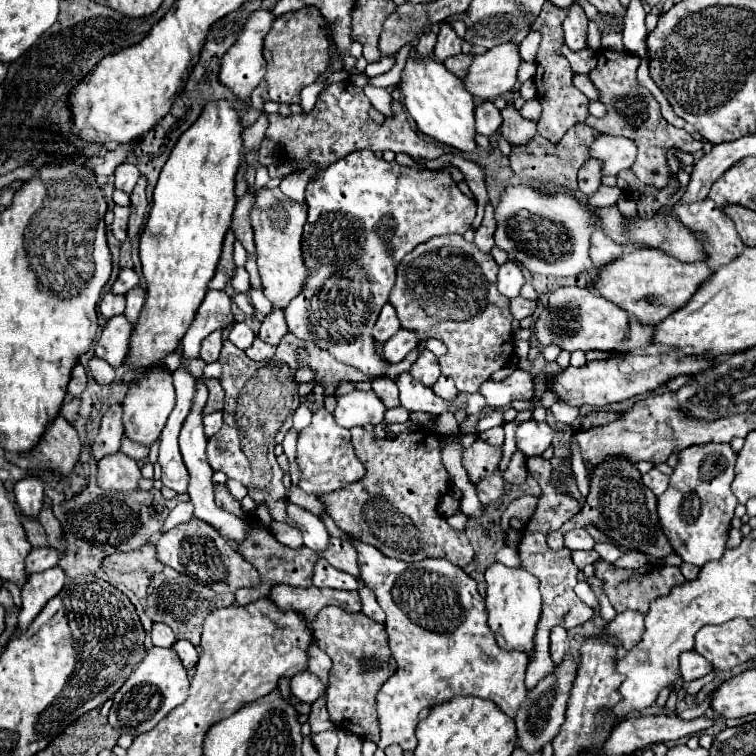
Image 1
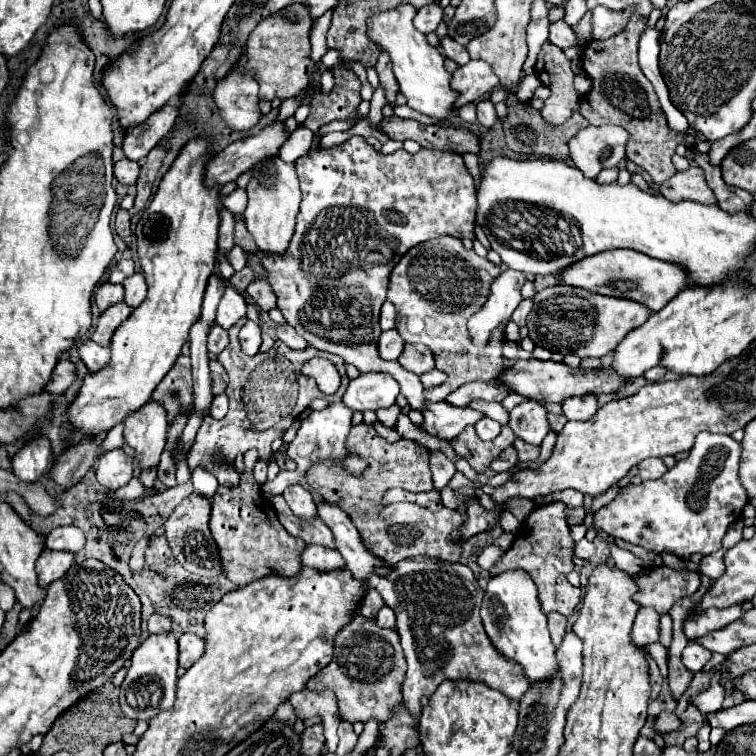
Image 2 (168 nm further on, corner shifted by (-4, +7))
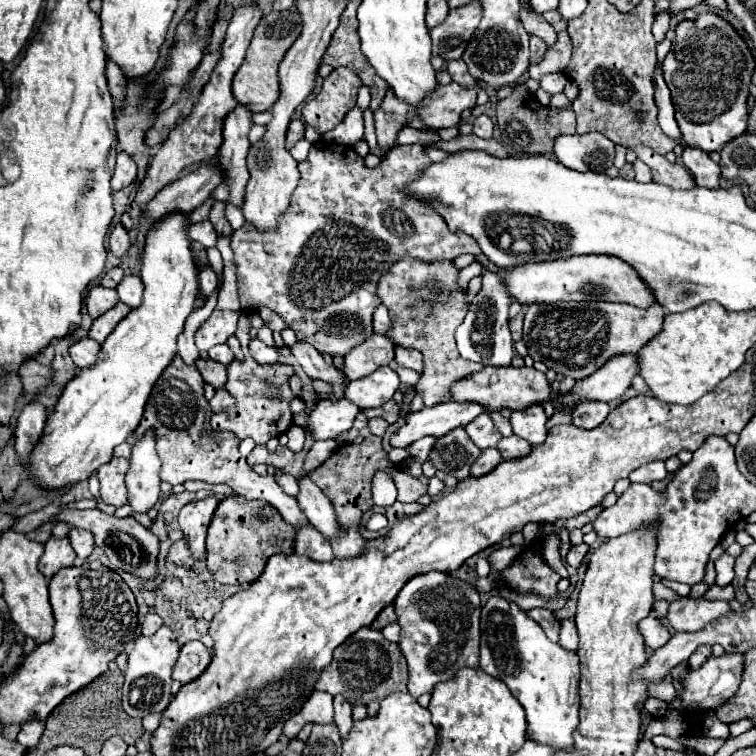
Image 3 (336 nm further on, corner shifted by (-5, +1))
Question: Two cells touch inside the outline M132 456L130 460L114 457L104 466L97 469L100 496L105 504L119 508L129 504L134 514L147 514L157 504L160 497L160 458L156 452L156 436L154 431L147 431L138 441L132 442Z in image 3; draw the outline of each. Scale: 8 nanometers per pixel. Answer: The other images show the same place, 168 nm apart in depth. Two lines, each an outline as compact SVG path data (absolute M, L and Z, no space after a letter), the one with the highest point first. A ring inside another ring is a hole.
M147 431L138 441L132 442L130 468L125 476L127 504L134 514L147 514L157 504L160 497L160 458L156 452L156 436L154 431Z
M114 457L104 466L97 469L99 478L100 496L105 504L119 508L127 502L125 476L130 468L130 460Z

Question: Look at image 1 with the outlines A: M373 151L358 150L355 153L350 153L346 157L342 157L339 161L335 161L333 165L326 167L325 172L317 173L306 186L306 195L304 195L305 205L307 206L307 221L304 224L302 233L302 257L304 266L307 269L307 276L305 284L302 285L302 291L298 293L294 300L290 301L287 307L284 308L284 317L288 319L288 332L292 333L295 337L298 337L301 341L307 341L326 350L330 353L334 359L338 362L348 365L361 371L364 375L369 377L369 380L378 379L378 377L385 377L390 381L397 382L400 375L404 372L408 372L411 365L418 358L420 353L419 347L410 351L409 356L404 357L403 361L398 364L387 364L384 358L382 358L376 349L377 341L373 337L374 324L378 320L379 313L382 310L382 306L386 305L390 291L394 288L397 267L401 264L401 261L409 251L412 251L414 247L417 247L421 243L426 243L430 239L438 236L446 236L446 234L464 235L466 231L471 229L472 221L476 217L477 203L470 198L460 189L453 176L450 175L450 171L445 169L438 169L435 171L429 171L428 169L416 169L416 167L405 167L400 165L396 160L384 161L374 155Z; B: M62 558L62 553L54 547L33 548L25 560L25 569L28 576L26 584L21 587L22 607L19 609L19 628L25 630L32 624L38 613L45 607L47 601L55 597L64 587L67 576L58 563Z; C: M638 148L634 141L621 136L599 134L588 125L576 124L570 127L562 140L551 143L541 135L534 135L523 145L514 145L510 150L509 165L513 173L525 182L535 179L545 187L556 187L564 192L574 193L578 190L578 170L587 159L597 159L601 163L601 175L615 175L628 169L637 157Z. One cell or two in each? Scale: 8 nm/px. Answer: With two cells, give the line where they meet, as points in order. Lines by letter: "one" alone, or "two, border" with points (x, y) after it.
A: one
B: two, border (57, 566), (51, 566), (40, 572), (33, 572), (29, 576)
C: two, border (598, 133), (586, 149), (587, 158)

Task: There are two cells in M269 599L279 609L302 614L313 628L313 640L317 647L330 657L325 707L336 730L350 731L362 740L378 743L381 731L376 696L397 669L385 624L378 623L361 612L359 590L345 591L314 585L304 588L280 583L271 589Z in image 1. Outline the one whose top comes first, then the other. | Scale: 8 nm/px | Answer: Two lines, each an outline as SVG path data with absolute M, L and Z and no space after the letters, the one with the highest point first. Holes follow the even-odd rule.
M280 583L271 589L269 599L279 609L298 611L309 624L312 624L316 614L324 607L340 607L348 613L359 613L362 608L359 590L345 591L314 585L304 588Z
M324 607L312 621L313 640L331 660L327 682L326 710L336 730L350 731L362 740L379 742L378 690L395 673L397 663L389 647L385 624L364 613L348 613L340 607Z

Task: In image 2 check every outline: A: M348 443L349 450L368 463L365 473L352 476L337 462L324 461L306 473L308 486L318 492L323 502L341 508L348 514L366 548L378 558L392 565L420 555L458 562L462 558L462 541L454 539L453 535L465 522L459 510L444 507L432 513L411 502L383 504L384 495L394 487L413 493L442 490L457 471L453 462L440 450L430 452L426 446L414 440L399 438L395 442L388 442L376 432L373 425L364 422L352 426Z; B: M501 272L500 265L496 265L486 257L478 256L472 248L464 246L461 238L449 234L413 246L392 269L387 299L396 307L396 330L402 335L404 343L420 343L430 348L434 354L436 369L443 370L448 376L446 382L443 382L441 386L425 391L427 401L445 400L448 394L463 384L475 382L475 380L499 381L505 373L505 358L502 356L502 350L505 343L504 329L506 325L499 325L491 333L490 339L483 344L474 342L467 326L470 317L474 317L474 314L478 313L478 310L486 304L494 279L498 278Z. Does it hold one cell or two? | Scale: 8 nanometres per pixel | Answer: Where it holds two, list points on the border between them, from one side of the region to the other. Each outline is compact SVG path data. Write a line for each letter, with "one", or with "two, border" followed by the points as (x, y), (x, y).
A: two, border (431, 452), (429, 454), (429, 467), (434, 488)
B: one

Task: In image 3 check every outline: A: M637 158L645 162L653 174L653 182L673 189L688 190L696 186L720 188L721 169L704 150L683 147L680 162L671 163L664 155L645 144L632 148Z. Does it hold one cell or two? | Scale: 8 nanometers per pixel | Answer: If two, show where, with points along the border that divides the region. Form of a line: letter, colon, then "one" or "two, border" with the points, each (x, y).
A: two, border (681, 161), (681, 164), (690, 174), (695, 184)

